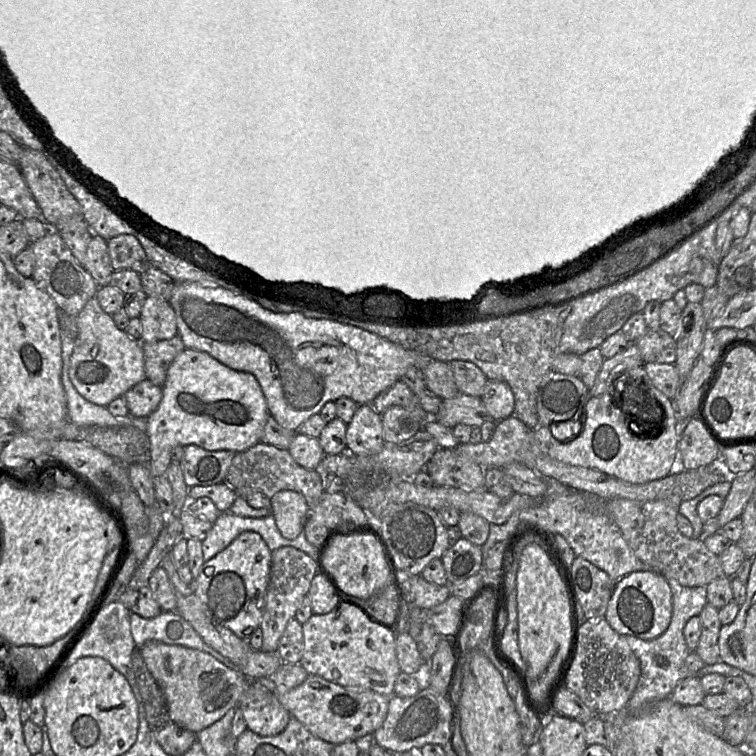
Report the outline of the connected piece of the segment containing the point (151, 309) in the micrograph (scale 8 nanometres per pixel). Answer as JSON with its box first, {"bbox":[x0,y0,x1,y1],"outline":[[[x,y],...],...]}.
{"bbox":[141,296,178,343],"outline":[[[147,296],[141,309],[141,343],[166,340],[178,334],[177,318],[170,303],[162,298]]]}

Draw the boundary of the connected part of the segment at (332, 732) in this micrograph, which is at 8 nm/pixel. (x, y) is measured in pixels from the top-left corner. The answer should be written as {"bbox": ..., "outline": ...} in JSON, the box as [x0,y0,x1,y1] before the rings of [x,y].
{"bbox":[274,674,389,744],"outline":[[[309,674],[299,686],[274,695],[312,735],[332,744],[355,741],[374,733],[387,716],[389,701],[388,697],[372,690],[345,688],[313,674]]]}

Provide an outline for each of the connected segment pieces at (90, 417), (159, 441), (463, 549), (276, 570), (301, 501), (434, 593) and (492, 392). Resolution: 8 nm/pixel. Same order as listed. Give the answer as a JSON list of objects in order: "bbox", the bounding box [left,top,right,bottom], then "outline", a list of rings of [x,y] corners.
[{"bbox":[61,363,132,427],"outline":[[[62,363],[62,372],[61,372],[61,383],[65,392],[66,402],[67,402],[67,415],[71,422],[75,423],[79,426],[103,426],[103,427],[111,427],[111,426],[132,426],[132,425],[123,425],[122,420],[114,415],[112,415],[106,406],[101,406],[94,404],[84,397],[82,397],[77,390],[74,388],[70,378],[69,378],[69,368],[70,363]]]},{"bbox":[146,348,269,478],"outline":[[[185,348],[170,364],[162,391],[159,406],[147,417],[146,433],[150,440],[147,465],[152,478],[166,474],[172,461],[172,449],[176,446],[197,445],[208,451],[231,450],[242,453],[261,442],[269,409],[261,386],[253,374],[234,370],[207,352]]]},{"bbox":[441,538,482,582],"outline":[[[460,538],[441,557],[448,582],[462,582],[482,569],[481,547]]]},{"bbox":[259,546,316,652],"outline":[[[282,546],[272,551],[265,605],[259,626],[263,635],[263,651],[277,652],[279,640],[287,623],[295,617],[295,613],[307,595],[311,581],[316,574],[314,559],[305,552],[292,546]]]},{"bbox":[270,490,309,539],"outline":[[[281,490],[270,498],[270,510],[281,534],[295,539],[304,532],[309,507],[305,497],[294,490]]]},{"bbox":[397,572,451,608],"outline":[[[397,572],[397,584],[400,596],[409,604],[420,608],[439,605],[451,595],[447,585],[430,583],[421,574],[408,575]]]},{"bbox":[481,380,515,421],"outline":[[[489,380],[481,400],[494,421],[504,420],[514,414],[515,397],[510,386],[504,382]]]}]

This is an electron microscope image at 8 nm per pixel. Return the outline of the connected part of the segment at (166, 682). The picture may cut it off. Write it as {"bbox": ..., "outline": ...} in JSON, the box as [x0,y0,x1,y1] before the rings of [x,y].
{"bbox":[137,640,250,733],"outline":[[[149,640],[137,649],[163,692],[171,720],[179,727],[194,733],[212,725],[221,719],[229,709],[237,707],[241,696],[250,683],[250,679],[240,670],[227,667],[212,655],[197,649],[165,644],[156,640]]]}

